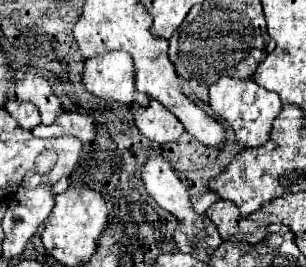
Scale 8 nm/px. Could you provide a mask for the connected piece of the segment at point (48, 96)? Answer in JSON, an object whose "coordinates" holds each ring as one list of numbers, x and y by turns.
{"coordinates":[[25,73,23,79,17,81,17,101,31,101,39,109,41,123,45,125,53,123,63,111,59,99,51,91,49,81,33,73]]}

